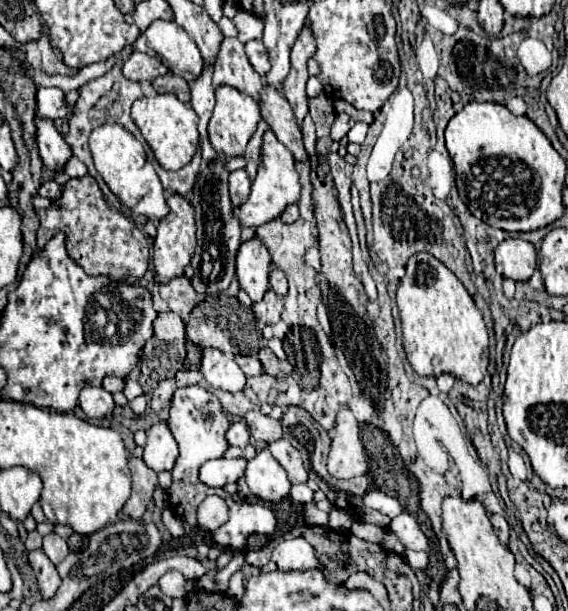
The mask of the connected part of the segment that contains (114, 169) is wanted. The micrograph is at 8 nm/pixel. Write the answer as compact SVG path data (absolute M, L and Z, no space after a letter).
M101 125L101 127L93 129L93 133L89 137L89 147L91 147L91 155L93 155L99 175L105 179L105 183L109 185L113 195L123 205L127 205L137 215L145 215L147 219L157 219L157 221L169 213L169 207L165 201L165 191L161 187L161 181L159 181L155 169L147 161L143 145L129 131L125 131L125 127Z

